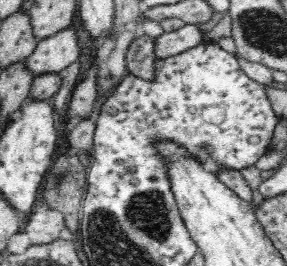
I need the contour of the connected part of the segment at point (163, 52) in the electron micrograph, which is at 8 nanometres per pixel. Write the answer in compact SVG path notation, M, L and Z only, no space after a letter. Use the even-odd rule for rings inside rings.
M186 24L178 30L164 32L152 40L154 40L154 54L162 59L178 55L190 47L196 47L207 41L196 24Z

